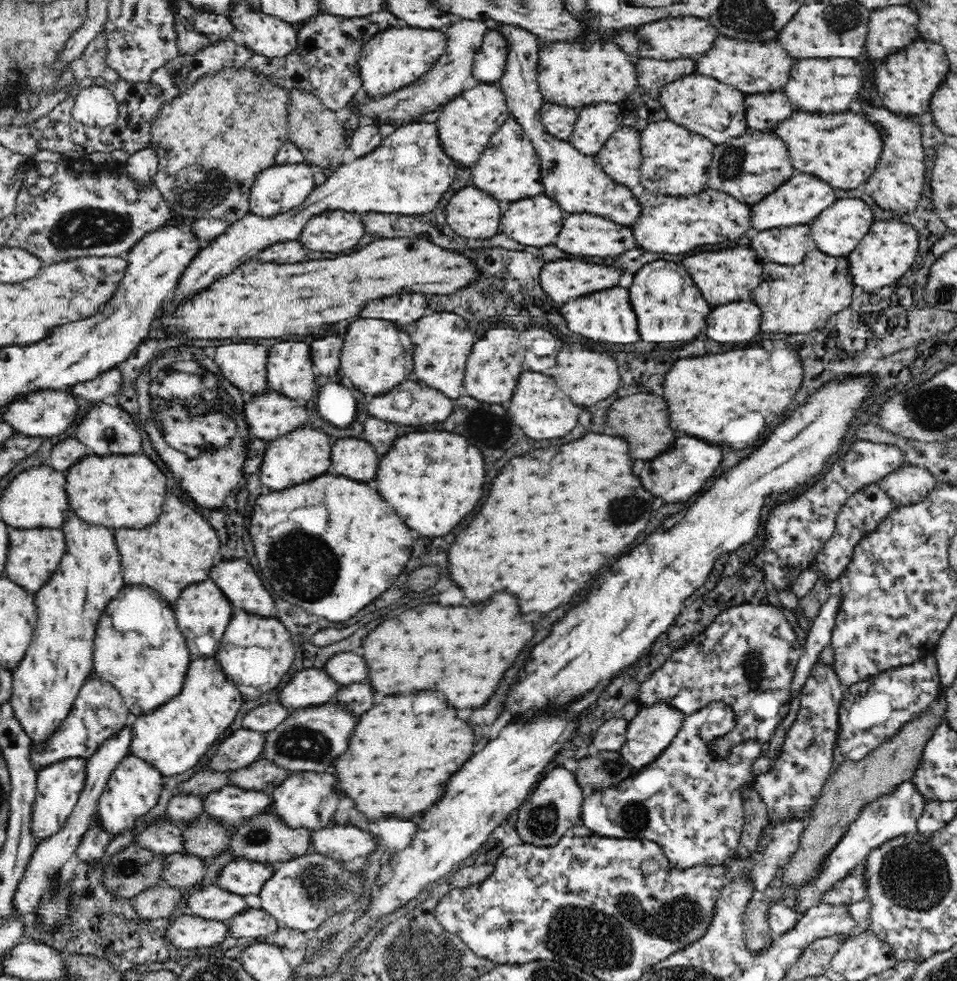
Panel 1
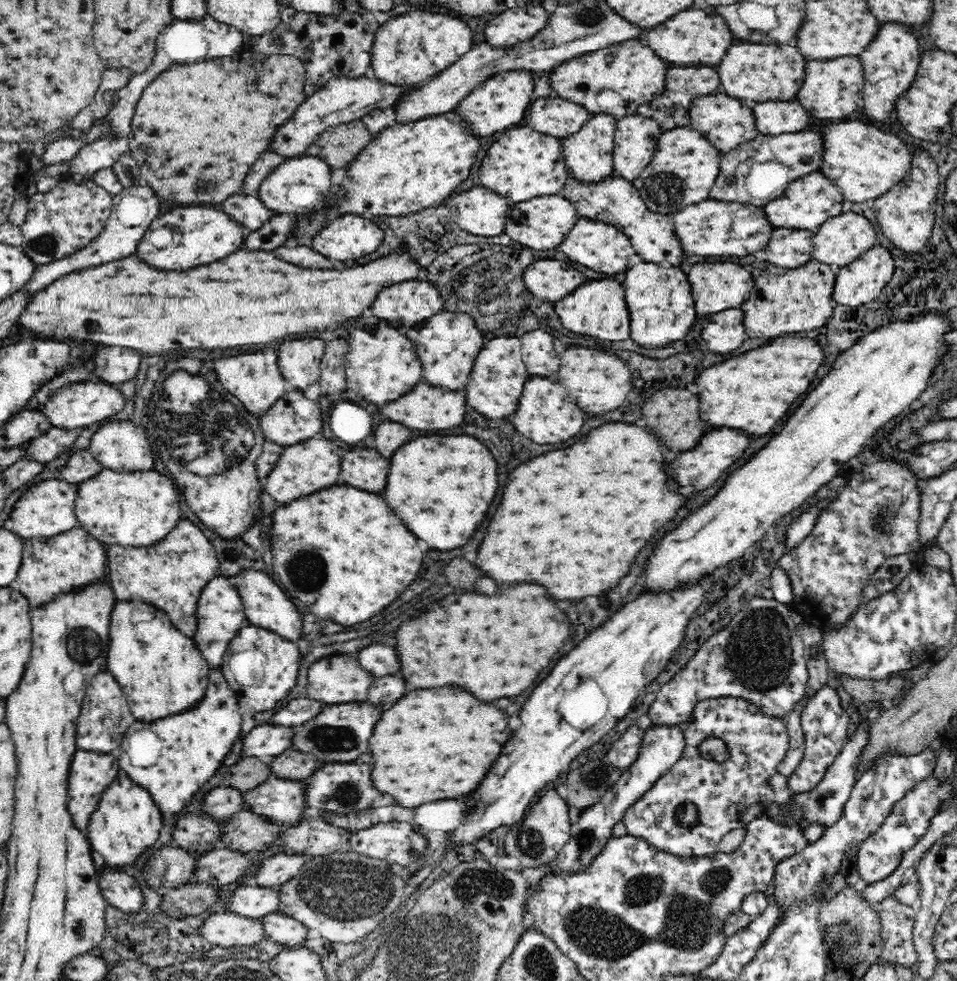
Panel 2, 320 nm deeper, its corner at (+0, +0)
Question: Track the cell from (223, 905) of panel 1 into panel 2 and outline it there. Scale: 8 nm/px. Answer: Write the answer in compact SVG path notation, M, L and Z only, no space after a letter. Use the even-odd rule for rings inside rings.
M242 885L232 891L226 908L226 912L238 914L246 919L259 920L279 912L278 892L269 888Z

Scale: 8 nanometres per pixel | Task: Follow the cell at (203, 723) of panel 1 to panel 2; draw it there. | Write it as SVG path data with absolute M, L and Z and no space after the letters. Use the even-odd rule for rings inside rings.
M210 667L204 696L198 700L196 706L187 707L178 714L170 714L168 718L160 718L156 722L136 720L128 728L118 752L120 768L124 768L130 778L134 778L134 782L145 786L153 794L154 802L161 807L163 814L177 813L191 800L198 788L210 780L214 770L230 752L240 734L240 724L242 704L226 683L220 667ZM142 730L154 732L160 738L162 746L160 754L156 756L156 762L152 762L150 766L140 766L140 760L134 758L132 740L148 738L148 734L140 734Z

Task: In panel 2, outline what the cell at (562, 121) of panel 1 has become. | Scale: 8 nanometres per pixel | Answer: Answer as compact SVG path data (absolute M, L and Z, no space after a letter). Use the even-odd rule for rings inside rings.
M554 95L540 97L530 106L530 126L536 132L565 139L576 134L590 117L582 108Z

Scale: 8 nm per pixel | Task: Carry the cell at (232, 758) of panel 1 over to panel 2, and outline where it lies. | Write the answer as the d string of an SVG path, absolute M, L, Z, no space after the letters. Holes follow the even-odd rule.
M272 724L258 725L241 740L244 756L269 760L282 754L290 746L292 730Z

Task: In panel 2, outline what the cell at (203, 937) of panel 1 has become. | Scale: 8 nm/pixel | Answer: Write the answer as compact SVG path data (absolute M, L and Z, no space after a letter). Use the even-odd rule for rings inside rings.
M230 912L210 914L198 932L208 944L222 946L224 950L228 946L256 946L266 939L258 920L246 919Z

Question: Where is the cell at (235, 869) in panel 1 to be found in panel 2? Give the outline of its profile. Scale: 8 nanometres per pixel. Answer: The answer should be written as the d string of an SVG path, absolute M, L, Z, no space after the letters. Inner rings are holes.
M285 853L274 854L270 858L266 858L254 874L254 880L258 887L272 888L286 881L290 881L292 876L295 876L303 866L307 857L300 855L288 855Z

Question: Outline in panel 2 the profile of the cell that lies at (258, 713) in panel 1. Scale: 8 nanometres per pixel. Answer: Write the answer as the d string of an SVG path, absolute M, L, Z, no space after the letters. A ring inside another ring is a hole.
M308 697L292 699L268 720L269 724L276 726L298 726L314 718L322 710L323 702L312 700Z

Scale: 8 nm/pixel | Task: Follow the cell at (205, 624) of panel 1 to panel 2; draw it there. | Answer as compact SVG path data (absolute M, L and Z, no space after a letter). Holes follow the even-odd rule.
M218 575L206 583L195 606L195 624L192 638L196 648L202 651L209 667L220 667L222 652L227 650L229 642L238 633L238 630L248 624L242 612L238 591L232 588L227 577Z

